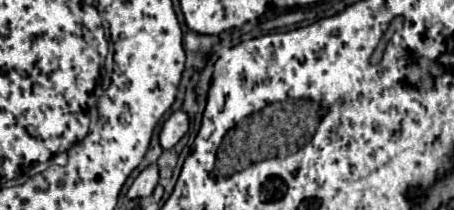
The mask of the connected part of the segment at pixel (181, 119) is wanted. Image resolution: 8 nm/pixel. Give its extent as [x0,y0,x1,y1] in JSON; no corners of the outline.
[159,111,189,149]

